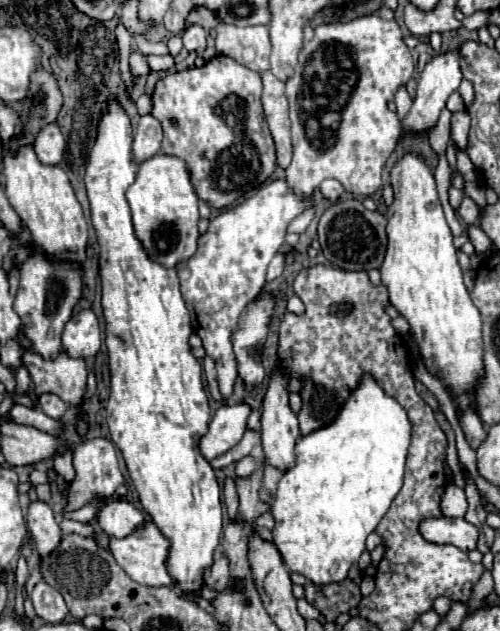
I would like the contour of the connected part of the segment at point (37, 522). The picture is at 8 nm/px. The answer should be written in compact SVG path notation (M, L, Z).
M42 501L30 503L26 523L28 523L28 529L32 533L34 549L40 555L40 559L50 557L62 541L62 529L54 519L52 509Z

